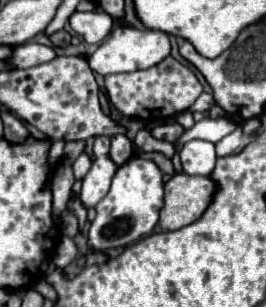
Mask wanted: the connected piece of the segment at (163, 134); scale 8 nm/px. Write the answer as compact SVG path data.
M166 122L166 124L160 124L160 126L154 126L150 130L150 134L158 140L166 140L166 142L176 142L182 134L184 134L184 128L178 124L178 122Z

